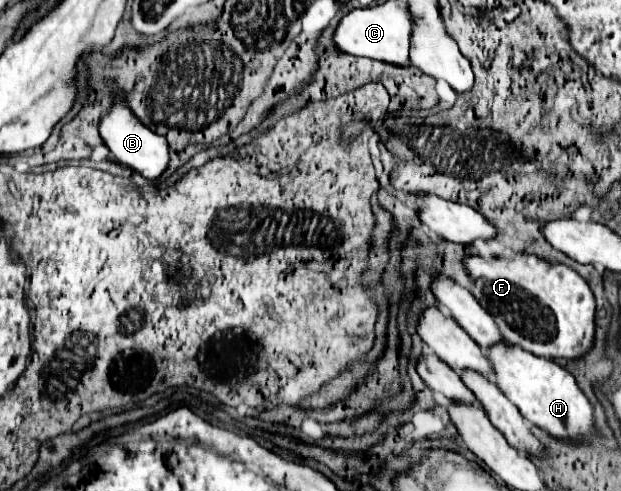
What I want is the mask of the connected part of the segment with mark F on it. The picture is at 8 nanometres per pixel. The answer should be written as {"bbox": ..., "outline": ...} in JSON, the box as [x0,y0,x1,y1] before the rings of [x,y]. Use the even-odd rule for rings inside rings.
{"bbox":[463,254,595,358],"outline":[[[515,254],[515,258],[493,256],[491,260],[483,256],[465,256],[463,266],[473,284],[473,296],[477,302],[493,316],[501,336],[505,340],[545,358],[577,358],[583,356],[593,346],[595,332],[595,298],[589,284],[569,266],[551,264],[535,254]]]}

